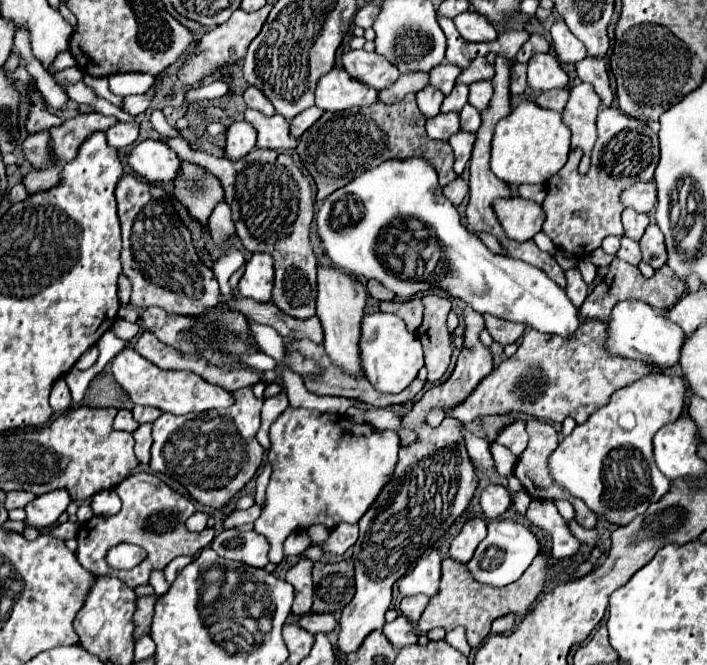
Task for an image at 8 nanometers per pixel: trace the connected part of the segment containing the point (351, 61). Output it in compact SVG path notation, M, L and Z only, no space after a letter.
M365 50L345 52L343 68L349 72L351 78L355 78L375 90L389 88L401 76L397 66L391 64L387 58L383 58L377 52L365 52Z

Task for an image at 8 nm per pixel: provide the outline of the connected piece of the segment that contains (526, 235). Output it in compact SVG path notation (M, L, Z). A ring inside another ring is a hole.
M521 196L497 200L495 214L505 230L505 234L513 240L529 240L537 232L541 232L541 226L545 222L545 212L539 204L529 202Z

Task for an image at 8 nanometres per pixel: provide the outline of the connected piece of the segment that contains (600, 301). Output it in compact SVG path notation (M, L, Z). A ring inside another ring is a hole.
M613 258L613 262L609 264L609 272L603 278L603 282L599 282L591 294L587 296L587 300L583 302L583 306L579 308L579 314L587 320L601 320L607 322L609 314L613 310L613 306L621 300L643 300L647 302L651 308L655 310L667 310L669 306L673 306L685 292L685 282L675 278L675 274L669 270L669 266L661 266L651 278L645 278L637 266L627 264L619 258Z

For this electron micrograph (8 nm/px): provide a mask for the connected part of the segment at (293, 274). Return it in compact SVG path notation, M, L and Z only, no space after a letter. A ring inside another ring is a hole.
M164 137L181 160L205 166L219 178L225 190L227 204L233 210L233 222L243 248L249 252L269 252L275 260L275 288L273 304L293 318L309 318L315 314L317 298L317 260L309 244L309 230L313 222L313 200L309 180L301 174L291 156L275 150L251 150L243 160L231 162L215 158L205 152L192 151L180 137Z

